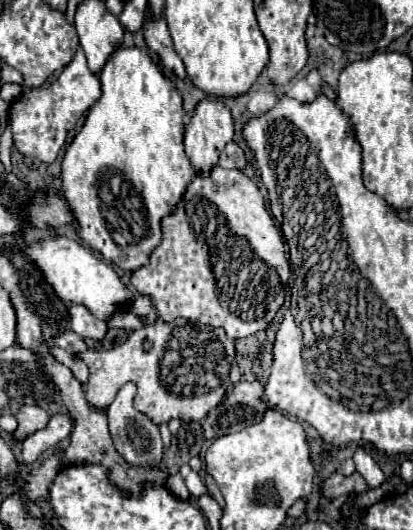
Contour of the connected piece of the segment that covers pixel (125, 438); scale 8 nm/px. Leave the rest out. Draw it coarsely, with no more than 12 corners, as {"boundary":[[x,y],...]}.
{"boundary":[[125,383],[107,407],[117,453],[133,465],[159,465],[159,427],[133,407]]}

